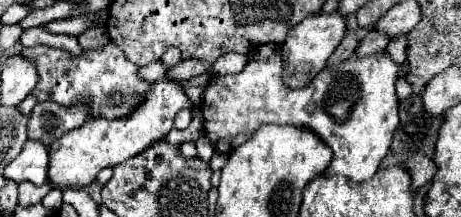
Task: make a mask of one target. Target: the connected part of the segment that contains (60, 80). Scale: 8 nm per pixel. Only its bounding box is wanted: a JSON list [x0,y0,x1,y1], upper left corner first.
[24,44,150,118]

